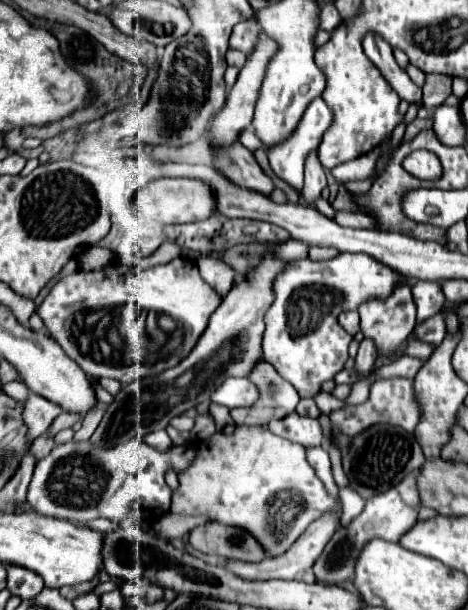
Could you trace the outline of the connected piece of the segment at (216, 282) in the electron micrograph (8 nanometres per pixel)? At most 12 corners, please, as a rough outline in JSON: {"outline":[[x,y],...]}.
{"outline":[[199,258],[203,280],[221,296],[235,284],[227,262]]}

